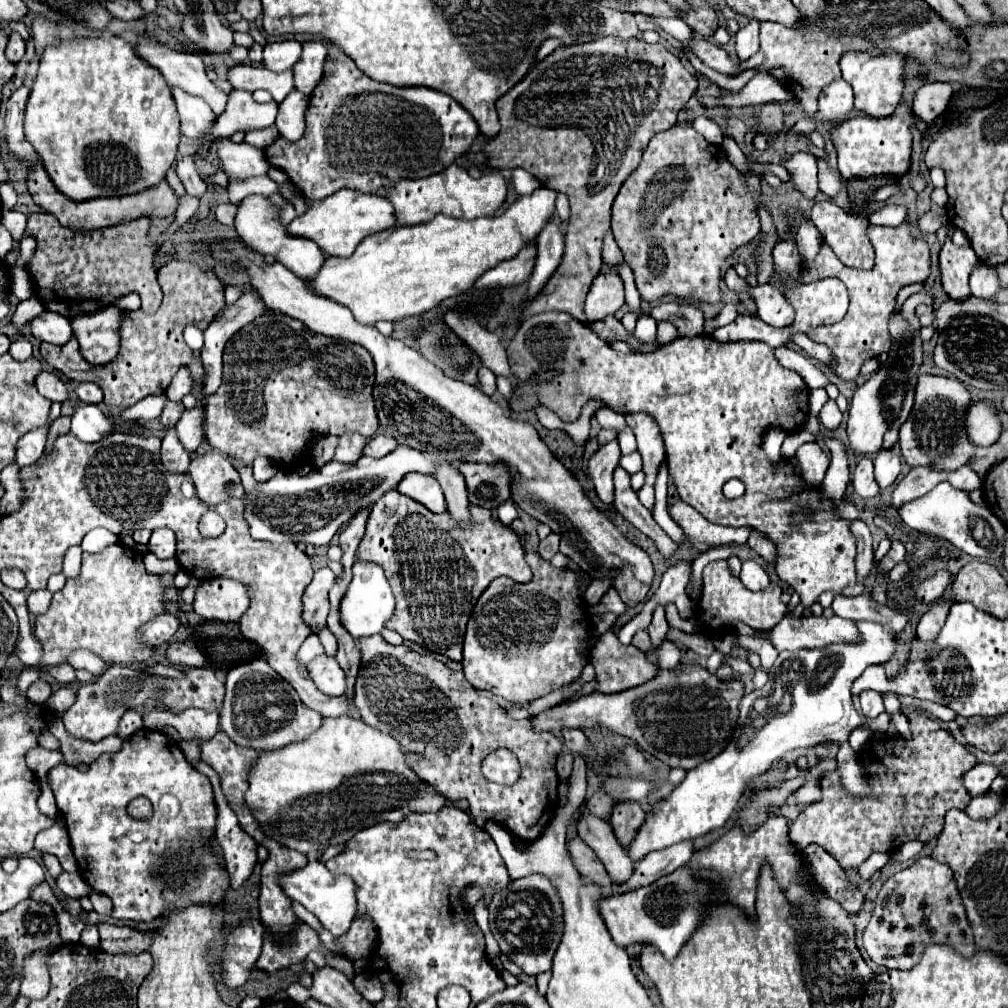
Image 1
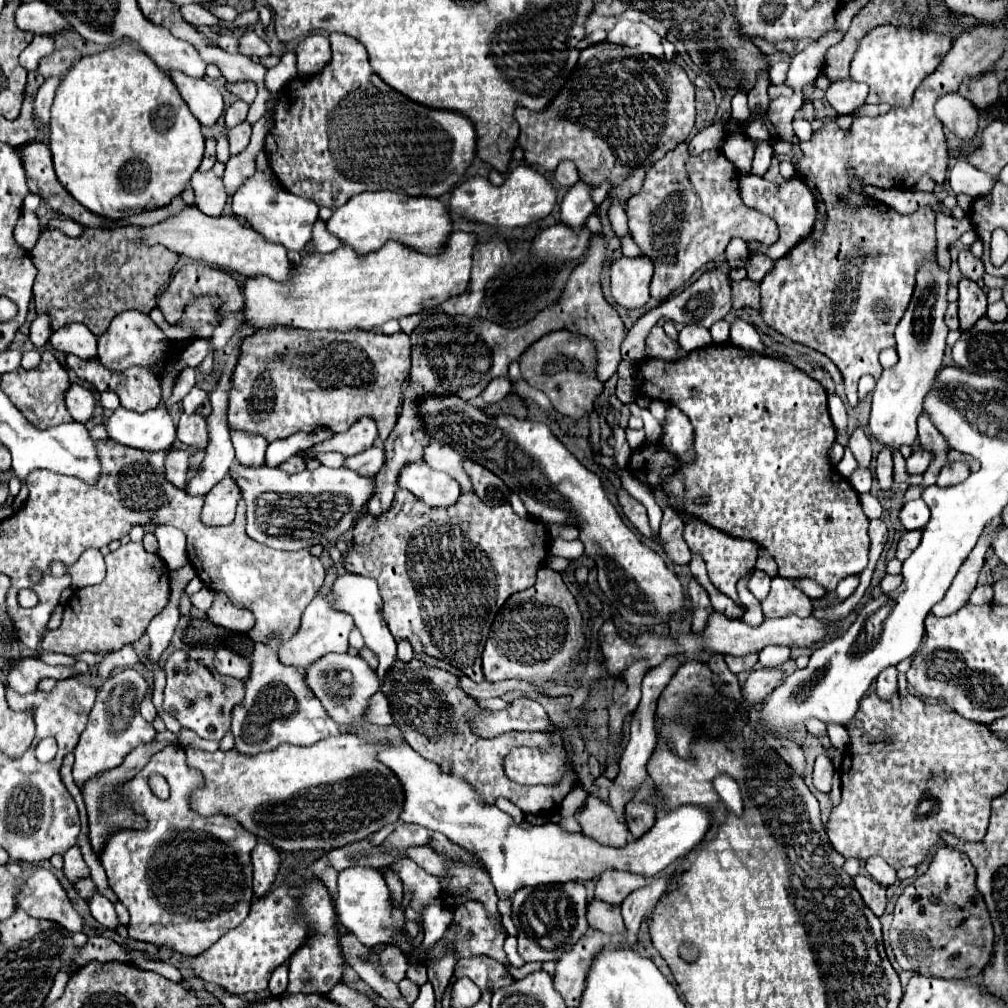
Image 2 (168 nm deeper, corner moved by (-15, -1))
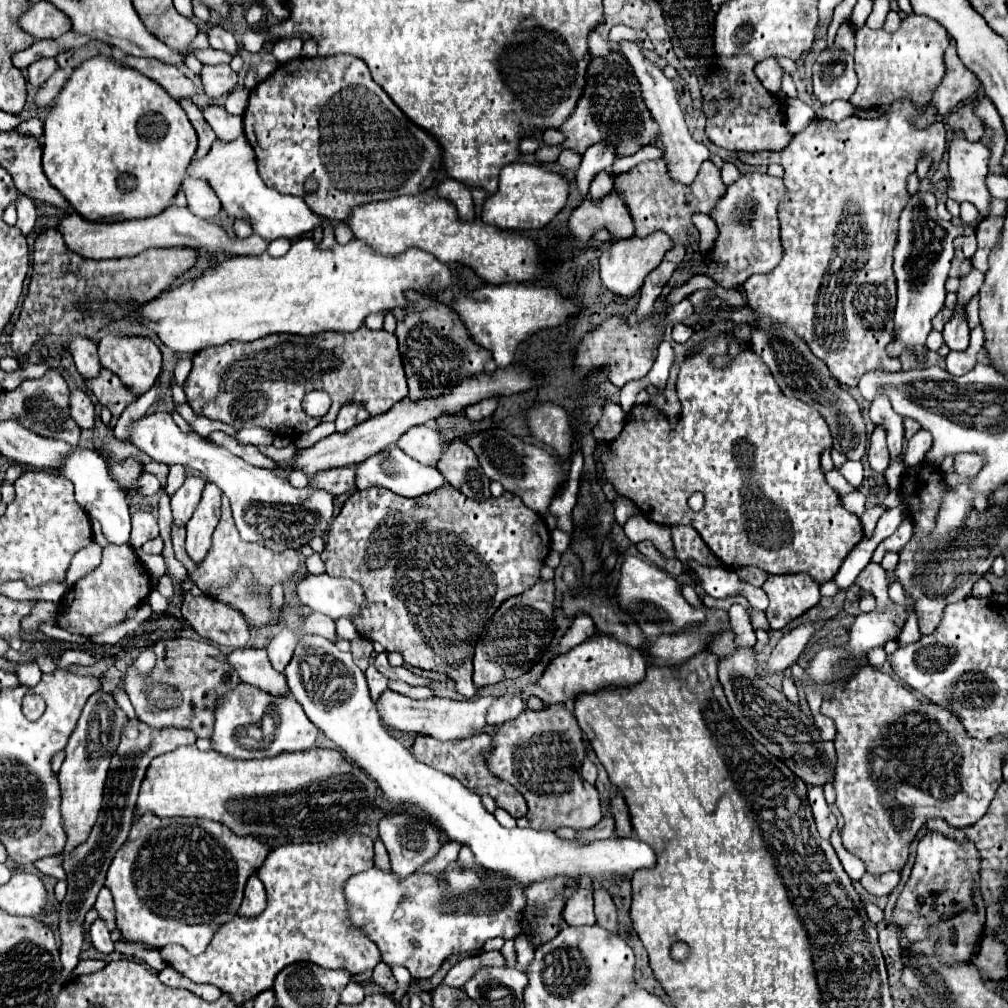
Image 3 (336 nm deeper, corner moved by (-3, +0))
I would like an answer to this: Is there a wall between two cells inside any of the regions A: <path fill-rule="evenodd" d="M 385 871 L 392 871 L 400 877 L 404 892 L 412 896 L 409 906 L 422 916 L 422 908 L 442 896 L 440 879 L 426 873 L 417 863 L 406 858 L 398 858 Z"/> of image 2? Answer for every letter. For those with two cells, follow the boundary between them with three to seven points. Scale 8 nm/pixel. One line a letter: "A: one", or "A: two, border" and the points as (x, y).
A: one

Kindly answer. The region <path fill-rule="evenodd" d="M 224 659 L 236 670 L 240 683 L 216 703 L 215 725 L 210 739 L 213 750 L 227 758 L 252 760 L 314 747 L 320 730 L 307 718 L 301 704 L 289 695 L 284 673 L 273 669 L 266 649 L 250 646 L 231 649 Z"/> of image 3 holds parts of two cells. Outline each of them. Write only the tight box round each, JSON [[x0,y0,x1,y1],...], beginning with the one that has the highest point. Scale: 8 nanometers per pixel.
[[224,646,289,695],[212,683,320,760]]

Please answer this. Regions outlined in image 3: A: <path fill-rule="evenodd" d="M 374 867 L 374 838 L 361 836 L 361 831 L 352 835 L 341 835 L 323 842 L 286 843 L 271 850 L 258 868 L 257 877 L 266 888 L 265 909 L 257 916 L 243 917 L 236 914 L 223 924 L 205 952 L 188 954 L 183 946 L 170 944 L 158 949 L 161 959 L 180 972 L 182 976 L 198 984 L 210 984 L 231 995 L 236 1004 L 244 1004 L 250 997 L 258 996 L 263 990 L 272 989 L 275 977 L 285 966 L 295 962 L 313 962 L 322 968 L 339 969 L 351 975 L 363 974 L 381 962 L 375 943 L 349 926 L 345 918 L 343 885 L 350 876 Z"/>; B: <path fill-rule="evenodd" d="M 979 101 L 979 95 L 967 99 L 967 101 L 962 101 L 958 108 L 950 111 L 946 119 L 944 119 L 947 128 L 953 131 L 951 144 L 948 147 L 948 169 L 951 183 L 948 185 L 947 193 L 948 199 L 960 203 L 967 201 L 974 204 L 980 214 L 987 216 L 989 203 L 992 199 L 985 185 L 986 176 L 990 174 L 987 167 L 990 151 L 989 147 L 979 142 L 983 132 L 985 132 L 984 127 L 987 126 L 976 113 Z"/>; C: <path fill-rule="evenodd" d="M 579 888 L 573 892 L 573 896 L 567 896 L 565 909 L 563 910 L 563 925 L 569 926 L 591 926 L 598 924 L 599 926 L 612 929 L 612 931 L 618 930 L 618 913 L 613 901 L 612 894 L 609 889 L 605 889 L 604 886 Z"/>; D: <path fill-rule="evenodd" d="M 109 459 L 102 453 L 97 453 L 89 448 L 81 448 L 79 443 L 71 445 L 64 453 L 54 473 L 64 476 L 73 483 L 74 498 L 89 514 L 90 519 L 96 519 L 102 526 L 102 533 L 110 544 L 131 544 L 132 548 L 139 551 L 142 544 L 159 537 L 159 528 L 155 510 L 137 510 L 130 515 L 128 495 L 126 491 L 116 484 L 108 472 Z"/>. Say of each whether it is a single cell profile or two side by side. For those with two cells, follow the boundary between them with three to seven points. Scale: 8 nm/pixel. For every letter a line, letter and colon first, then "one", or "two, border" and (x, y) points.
A: one
B: two, border (953, 131), (959, 128), (969, 140), (978, 141)
C: two, border (592, 887), (591, 900), (597, 922)
D: two, border (131, 516), (131, 530), (131, 543)

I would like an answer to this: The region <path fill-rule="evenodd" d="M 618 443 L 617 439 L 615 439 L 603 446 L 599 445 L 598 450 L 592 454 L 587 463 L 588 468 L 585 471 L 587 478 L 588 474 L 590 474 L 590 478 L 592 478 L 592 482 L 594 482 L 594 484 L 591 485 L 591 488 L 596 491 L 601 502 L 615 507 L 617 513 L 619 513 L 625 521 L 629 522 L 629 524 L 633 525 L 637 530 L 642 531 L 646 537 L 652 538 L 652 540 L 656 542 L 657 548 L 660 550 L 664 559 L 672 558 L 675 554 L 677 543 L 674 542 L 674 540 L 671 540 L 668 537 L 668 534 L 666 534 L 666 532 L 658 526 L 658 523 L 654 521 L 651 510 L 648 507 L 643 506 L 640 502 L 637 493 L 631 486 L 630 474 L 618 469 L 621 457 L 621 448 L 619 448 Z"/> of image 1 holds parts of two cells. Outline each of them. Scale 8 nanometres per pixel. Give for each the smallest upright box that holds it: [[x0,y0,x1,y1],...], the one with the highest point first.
[[585,439,620,506],[612,469,677,559]]

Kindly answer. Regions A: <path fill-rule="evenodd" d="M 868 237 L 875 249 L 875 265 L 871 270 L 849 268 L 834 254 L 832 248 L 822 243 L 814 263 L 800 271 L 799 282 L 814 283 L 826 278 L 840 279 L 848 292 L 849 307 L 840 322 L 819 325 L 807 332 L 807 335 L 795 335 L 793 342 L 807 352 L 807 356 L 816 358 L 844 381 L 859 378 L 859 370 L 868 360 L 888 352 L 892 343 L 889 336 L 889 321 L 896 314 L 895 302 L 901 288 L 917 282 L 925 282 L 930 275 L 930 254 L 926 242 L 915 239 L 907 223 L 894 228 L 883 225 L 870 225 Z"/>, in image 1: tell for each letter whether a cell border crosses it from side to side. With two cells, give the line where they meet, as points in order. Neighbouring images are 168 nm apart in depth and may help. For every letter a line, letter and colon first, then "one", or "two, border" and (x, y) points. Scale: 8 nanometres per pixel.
A: two, border (807, 334), (813, 341), (823, 343), (831, 351), (835, 358), (831, 366)

